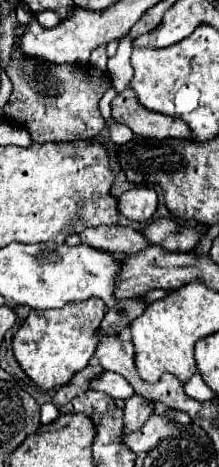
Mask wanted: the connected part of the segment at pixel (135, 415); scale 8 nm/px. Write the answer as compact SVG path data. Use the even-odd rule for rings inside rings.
M134 395L134 397L126 399L126 405L124 405L124 433L130 435L130 433L138 431L148 421L150 415L152 415L152 405L146 403L142 397Z

